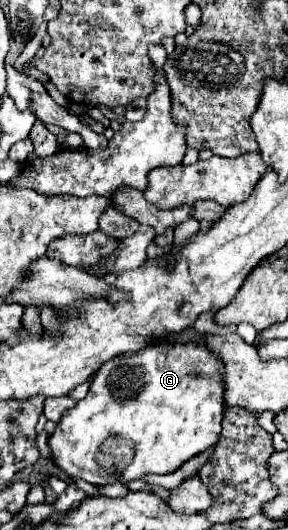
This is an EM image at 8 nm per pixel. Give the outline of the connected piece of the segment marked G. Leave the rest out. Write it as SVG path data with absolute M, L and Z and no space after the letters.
M186 343L186 345L146 345L142 347L140 351L134 351L134 353L124 353L124 355L118 355L114 357L112 361L106 361L96 373L94 373L94 379L90 383L90 391L88 395L78 401L76 407L68 409L64 413L64 417L60 419L56 431L48 437L48 445L50 445L50 451L52 451L52 461L58 469L62 469L68 477L76 477L76 479L84 479L88 483L94 483L94 485L108 485L108 483L114 483L114 481L120 481L120 483L130 483L134 479L142 479L144 475L150 475L150 473L156 473L156 475L166 475L166 473L174 473L178 467L182 467L188 459L192 459L194 455L202 453L204 449L208 449L210 445L216 445L218 443L218 437L220 437L220 431L222 431L222 419L224 419L224 379L222 379L222 363L204 347L204 345L194 345L194 343Z

